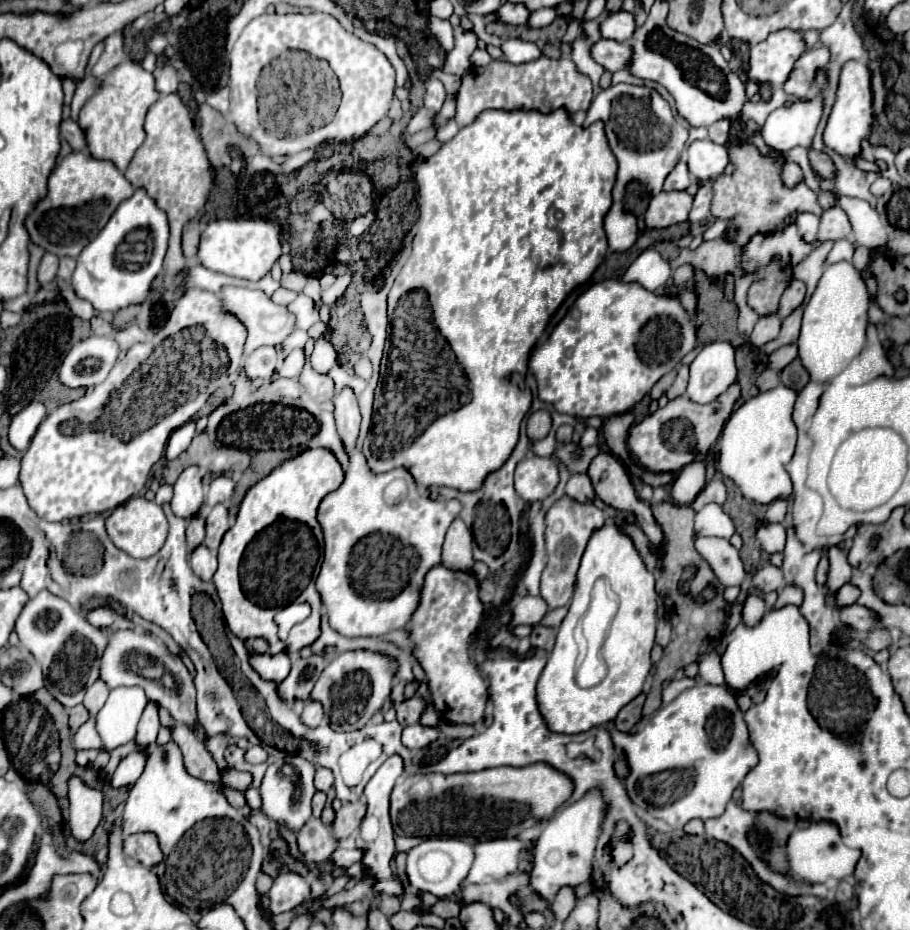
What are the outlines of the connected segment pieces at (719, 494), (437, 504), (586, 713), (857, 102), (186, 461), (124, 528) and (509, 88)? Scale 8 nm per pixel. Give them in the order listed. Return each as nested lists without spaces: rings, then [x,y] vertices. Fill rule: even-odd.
[[[715,479],[713,483],[709,483],[709,487],[711,489],[707,489],[701,497],[697,497],[697,501],[693,501],[691,507],[695,511],[701,511],[709,503],[717,503],[717,505],[725,503],[725,499],[727,499],[727,487],[725,487],[725,483],[721,479]]]
[[[343,389],[335,397],[337,429],[345,431],[343,441],[349,455],[349,469],[345,473],[343,485],[329,493],[319,505],[319,523],[325,535],[325,561],[317,577],[317,591],[327,609],[329,623],[335,631],[345,637],[359,635],[385,635],[393,629],[405,627],[419,607],[421,589],[425,575],[441,563],[441,547],[449,525],[457,519],[463,505],[457,499],[431,499],[425,497],[413,479],[413,475],[399,467],[389,473],[373,473],[367,465],[365,455],[357,449],[357,431],[361,423],[361,413],[357,399],[351,389]]]
[[[605,525],[603,529],[599,529],[591,537],[583,553],[581,567],[577,573],[577,589],[569,605],[569,613],[559,627],[555,647],[549,653],[549,661],[537,681],[539,711],[543,713],[543,719],[547,721],[547,727],[553,733],[577,735],[597,725],[609,723],[617,717],[621,707],[625,707],[641,693],[643,683],[651,671],[651,649],[655,643],[657,625],[657,599],[659,595],[655,591],[655,577],[645,569],[641,557],[633,547],[633,541],[621,535],[615,525]],[[601,575],[611,581],[615,597],[621,601],[621,605],[617,607],[617,613],[609,625],[609,631],[599,651],[599,657],[603,657],[605,665],[609,665],[609,673],[599,685],[591,689],[581,689],[575,679],[577,667],[587,653],[587,639],[583,635],[581,621],[591,603],[593,585]]]
[[[847,61],[837,89],[837,101],[833,105],[833,111],[829,115],[823,141],[829,149],[839,153],[841,157],[853,161],[861,157],[861,143],[871,133],[871,127],[875,123],[873,117],[873,91],[871,91],[871,71],[861,61]]]
[[[199,433],[187,451],[183,451],[173,461],[165,461],[163,479],[167,483],[175,483],[175,479],[181,475],[181,471],[187,465],[211,465],[211,473],[215,475],[221,475],[227,471],[241,473],[251,465],[251,455],[241,449],[221,447],[207,433]]]
[[[131,497],[131,501],[125,501],[107,517],[107,533],[111,541],[131,557],[151,557],[155,555],[167,537],[167,517],[163,513],[163,507],[155,501],[147,501],[145,497]]]
[[[541,55],[539,59],[521,65],[513,65],[509,61],[491,61],[487,67],[473,67],[471,71],[463,75],[457,93],[455,121],[461,127],[471,125],[485,109],[523,109],[539,113],[565,109],[569,115],[575,115],[579,111],[587,111],[593,101],[591,79],[583,75],[571,59],[549,59]]]

